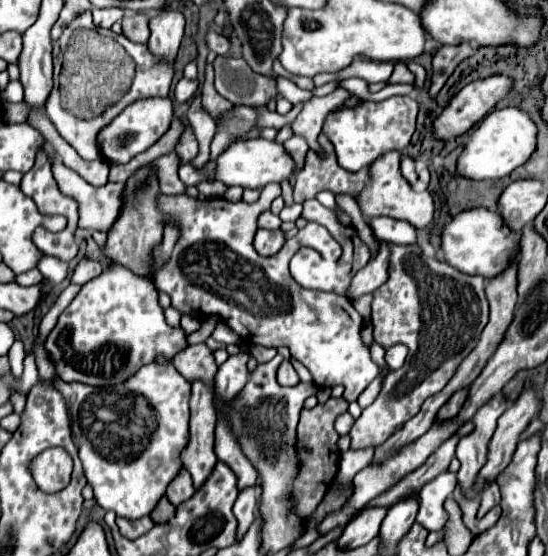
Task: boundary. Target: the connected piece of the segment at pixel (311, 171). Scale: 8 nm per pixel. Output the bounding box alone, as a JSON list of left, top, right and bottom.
[293,135,369,203]

